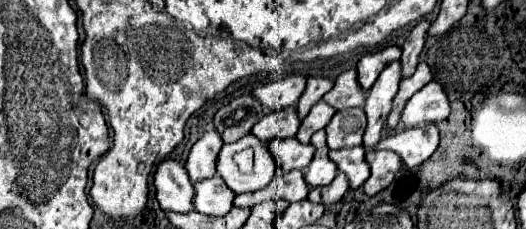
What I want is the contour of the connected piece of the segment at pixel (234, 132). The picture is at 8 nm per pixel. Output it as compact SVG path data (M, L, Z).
M250 94L234 98L214 114L214 128L224 144L232 144L246 136L262 118L262 108Z

